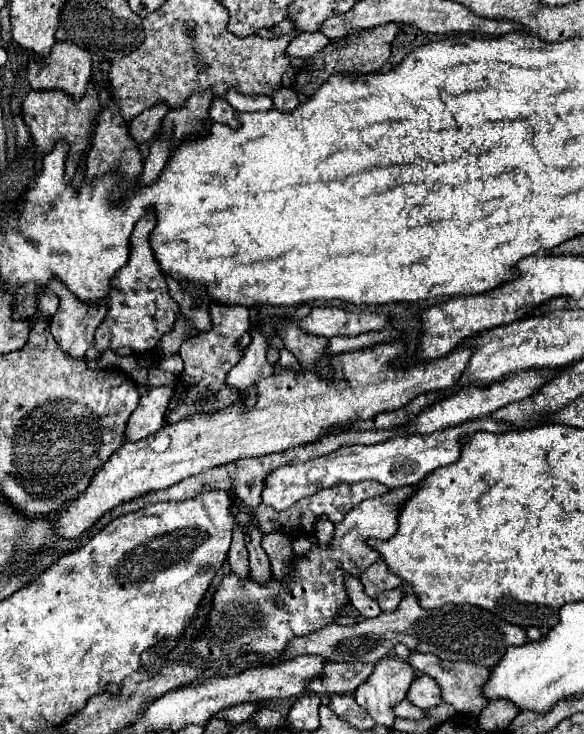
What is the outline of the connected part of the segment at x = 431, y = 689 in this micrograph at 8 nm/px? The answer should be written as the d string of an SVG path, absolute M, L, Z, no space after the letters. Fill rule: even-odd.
M417 676L407 692L407 700L417 704L421 710L429 710L441 702L441 688L431 676Z

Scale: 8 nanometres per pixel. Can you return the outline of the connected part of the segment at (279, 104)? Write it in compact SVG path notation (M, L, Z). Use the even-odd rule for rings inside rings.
M279 88L277 92L273 92L273 106L275 110L281 112L291 112L295 110L299 104L299 98L295 92L291 92L291 88Z

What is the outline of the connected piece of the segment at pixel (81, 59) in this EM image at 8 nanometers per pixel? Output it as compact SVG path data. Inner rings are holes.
M57 42L43 62L29 62L27 82L33 90L61 90L79 100L91 80L91 56L87 50Z

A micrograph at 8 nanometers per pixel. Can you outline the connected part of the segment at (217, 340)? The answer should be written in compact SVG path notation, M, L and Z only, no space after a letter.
M211 302L209 312L211 312L211 320L213 320L213 330L201 332L193 340L185 340L179 348L179 356L185 362L185 370L171 396L171 402L169 402L169 408L165 414L167 424L173 424L173 422L183 420L193 414L203 414L203 412L209 414L213 410L231 406L239 398L239 390L227 386L225 376L243 356L243 350L237 348L237 340L251 328L249 308L241 308L237 304L225 306L225 304Z

